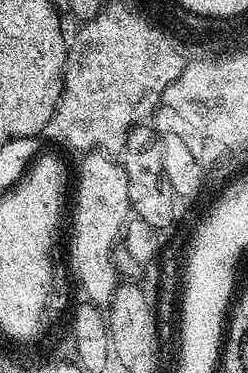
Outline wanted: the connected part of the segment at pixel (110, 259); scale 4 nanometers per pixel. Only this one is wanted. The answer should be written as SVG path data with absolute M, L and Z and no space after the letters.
M88 153L83 156L84 159L80 163L80 176L75 176L74 179L74 187L76 183L76 208L72 211L72 240L68 243L68 249L73 253L72 257L74 259L74 263L72 265L72 271L76 274L76 283L78 286L84 290L83 298L87 300L89 303L95 303L97 307L104 309L107 308L108 304L111 303L112 298L114 297L115 289L118 284L118 274L115 267L115 257L114 252L117 250L118 244L122 239L122 232L130 218L130 208L128 202L130 201L130 192L126 189L126 173L124 172L123 166L119 162L116 163L111 154L108 153Z

